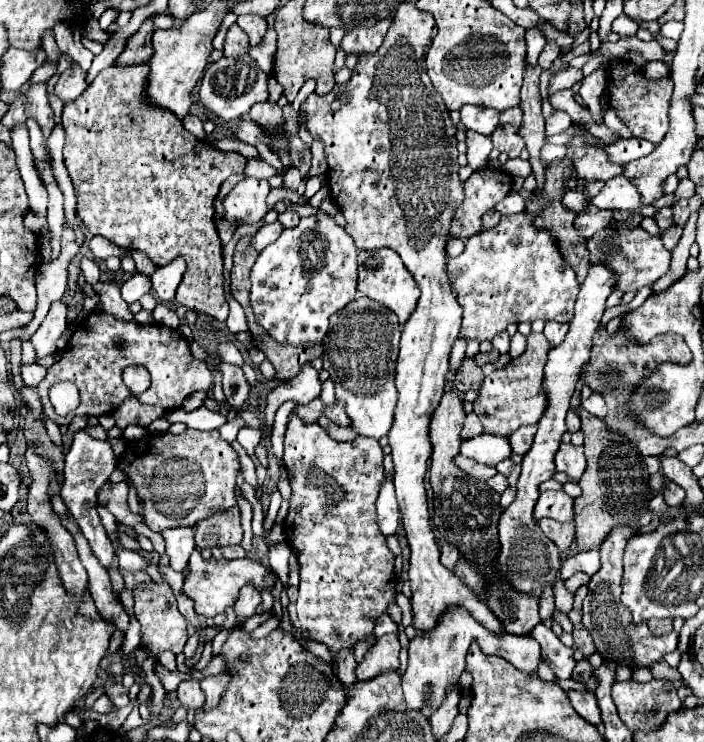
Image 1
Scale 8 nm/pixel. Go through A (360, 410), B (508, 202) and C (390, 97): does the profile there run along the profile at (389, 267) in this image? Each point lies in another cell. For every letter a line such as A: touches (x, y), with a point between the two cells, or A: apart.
A: touches (383, 305)
B: apart
C: touches (406, 269)

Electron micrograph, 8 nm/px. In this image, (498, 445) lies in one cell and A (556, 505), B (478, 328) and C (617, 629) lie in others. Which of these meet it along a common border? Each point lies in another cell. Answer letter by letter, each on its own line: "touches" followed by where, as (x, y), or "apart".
A: apart
B: apart
C: apart

